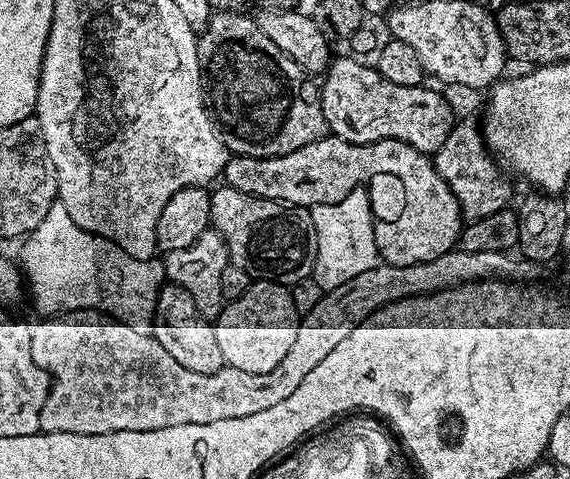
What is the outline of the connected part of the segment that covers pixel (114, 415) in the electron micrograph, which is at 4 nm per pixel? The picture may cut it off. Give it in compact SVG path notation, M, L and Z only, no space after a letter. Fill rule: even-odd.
M453 249L442 253L442 257L434 257L434 261L422 261L418 265L390 265L381 261L374 269L366 269L366 273L358 273L358 277L346 281L346 285L338 285L333 291L321 294L319 296L321 299L305 315L303 312L298 325L298 337L294 337L294 345L290 345L290 353L286 353L286 357L282 357L282 362L274 365L274 369L270 369L270 373L242 373L242 369L234 369L227 365L214 373L194 373L192 370L178 365L178 361L174 361L174 357L170 357L170 353L166 353L166 349L162 349L162 345L158 345L158 341L151 333L139 335L136 332L139 330L133 324L121 323L119 319L105 317L100 313L64 313L59 317L44 317L39 320L41 323L33 322L31 324L32 332L30 333L30 353L34 353L34 361L38 361L38 365L42 365L42 369L46 369L46 373L52 379L52 388L46 397L46 405L42 405L40 431L101 435L102 433L122 433L123 431L153 431L154 429L166 429L170 425L210 425L210 421L230 421L234 417L250 417L254 413L262 413L262 409L270 409L273 405L286 401L286 397L290 397L290 393L294 393L294 389L298 389L298 385L302 385L302 380L326 358L326 353L330 353L330 349L339 345L348 334L354 333L354 329L359 323L363 323L365 319L370 318L375 311L379 311L386 304L397 303L400 299L409 299L415 295L433 295L435 291L447 291L449 287L458 287L461 283L479 283L482 279L493 277L501 281L532 281L528 279L534 278L536 271L538 271L537 264L506 251L470 253Z

